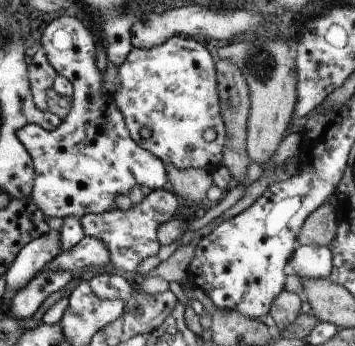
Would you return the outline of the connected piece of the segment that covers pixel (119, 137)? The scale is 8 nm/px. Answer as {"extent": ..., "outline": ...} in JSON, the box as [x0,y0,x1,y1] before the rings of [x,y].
{"extent":[17,16,169,219],"outline":[[[58,16],[44,29],[40,43],[46,51],[50,65],[56,69],[57,74],[66,77],[73,86],[73,103],[70,113],[62,119],[62,123],[56,129],[47,131],[30,124],[19,130],[17,134],[32,159],[34,182],[31,199],[42,214],[47,218],[59,219],[82,218],[88,214],[102,215],[106,211],[116,209],[115,198],[118,195],[129,195],[134,185],[138,185],[146,192],[167,188],[169,180],[165,164],[134,143],[126,128],[124,117],[116,106],[114,96],[104,91],[104,73],[96,64],[96,41],[89,26],[76,17]]]}

